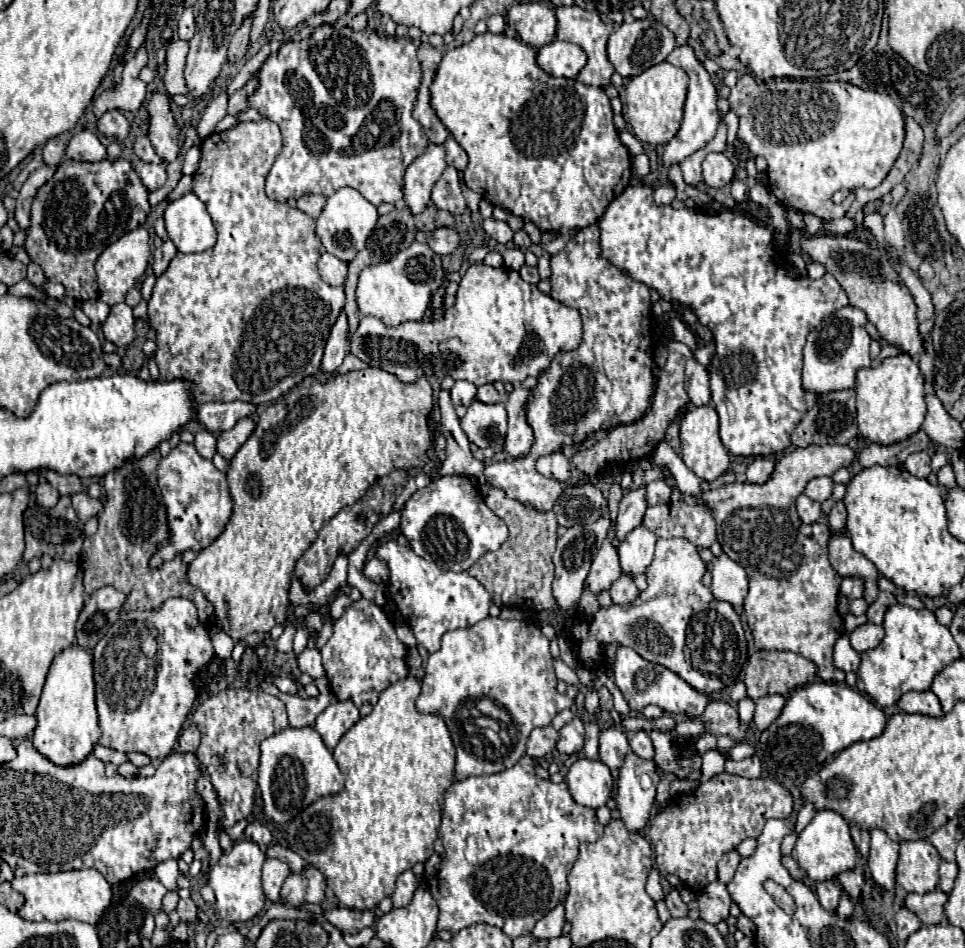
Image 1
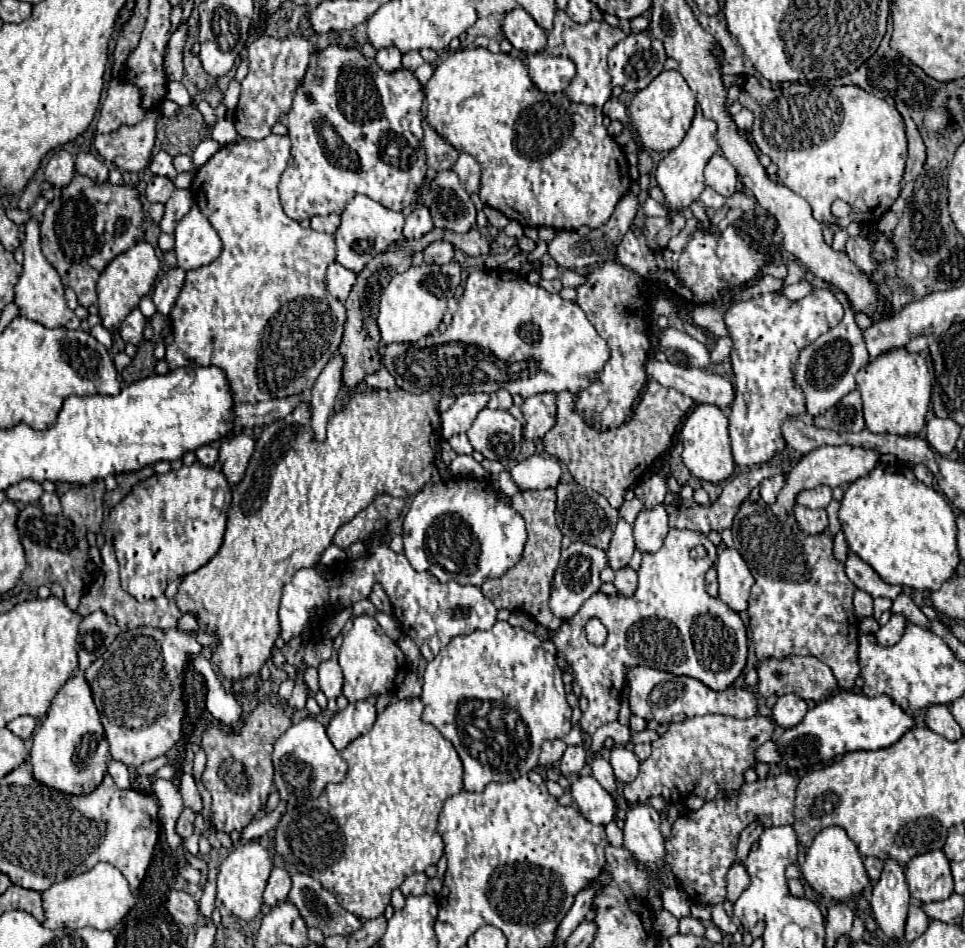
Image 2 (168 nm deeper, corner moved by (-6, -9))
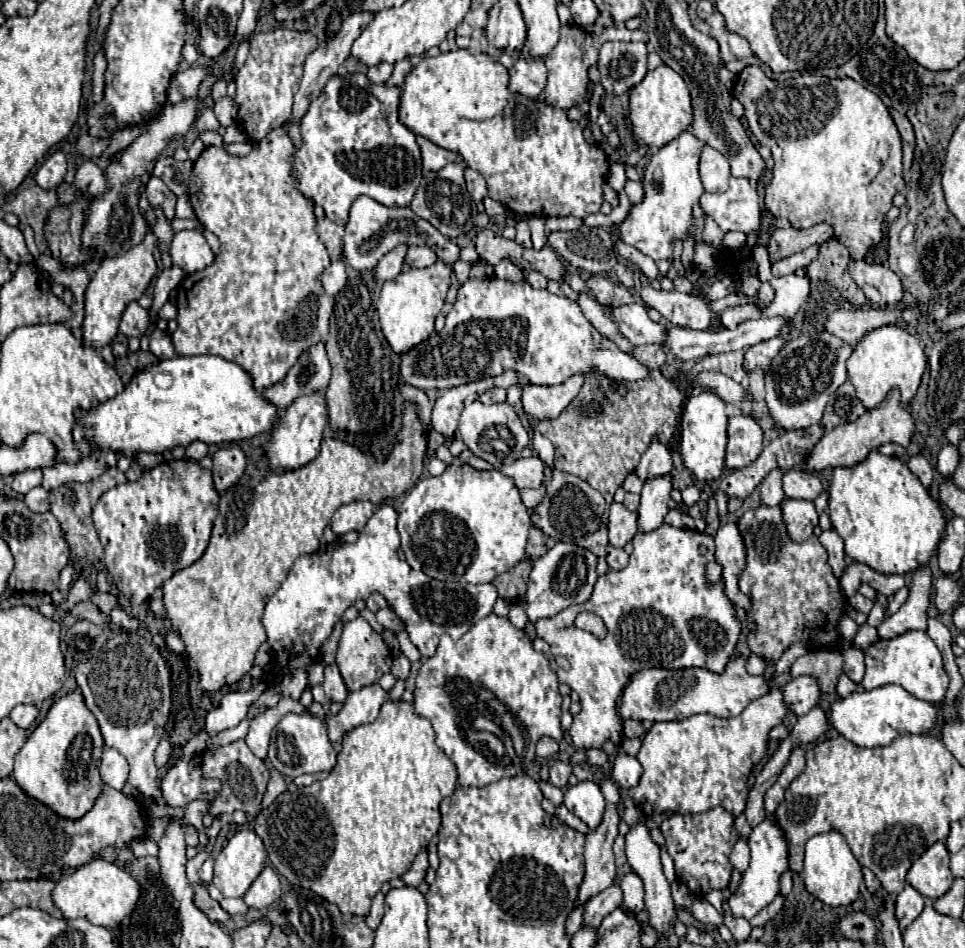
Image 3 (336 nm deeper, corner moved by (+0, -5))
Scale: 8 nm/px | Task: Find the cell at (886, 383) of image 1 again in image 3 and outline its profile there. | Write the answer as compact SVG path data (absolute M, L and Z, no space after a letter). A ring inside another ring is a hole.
M882 325L868 331L856 345L846 361L848 379L856 387L856 395L862 399L866 409L874 409L886 397L892 387L900 387L902 401L908 405L916 395L920 377L926 369L926 355L920 341L902 325Z

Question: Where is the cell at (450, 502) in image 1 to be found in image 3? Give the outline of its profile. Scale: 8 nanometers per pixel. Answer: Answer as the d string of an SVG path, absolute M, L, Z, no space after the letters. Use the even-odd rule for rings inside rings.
M448 465L438 477L420 479L420 483L406 495L398 515L398 533L406 561L412 569L424 571L438 581L488 583L494 581L496 575L512 571L526 559L528 529L530 513L520 499L514 479L502 475L498 469L478 471L470 465Z

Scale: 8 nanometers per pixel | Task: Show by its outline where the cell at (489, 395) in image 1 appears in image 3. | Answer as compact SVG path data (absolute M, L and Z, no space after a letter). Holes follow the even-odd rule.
M494 387L490 391L486 391L484 395L480 395L480 401L490 405L490 403L504 403L506 401L506 391L500 387Z

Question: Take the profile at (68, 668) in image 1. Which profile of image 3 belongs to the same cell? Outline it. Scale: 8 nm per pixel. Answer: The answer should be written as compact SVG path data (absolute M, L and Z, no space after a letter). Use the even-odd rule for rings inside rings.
M72 691L50 707L46 719L32 731L18 751L14 757L12 779L28 797L44 803L58 817L76 821L94 807L102 793L104 783L98 773L102 749L104 739L100 737L96 717L92 717L80 693Z

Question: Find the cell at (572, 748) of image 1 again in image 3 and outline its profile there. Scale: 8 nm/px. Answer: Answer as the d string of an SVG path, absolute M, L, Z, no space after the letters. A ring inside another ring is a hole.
M558 761L558 763L554 763L550 767L550 779L548 779L548 783L564 789L568 785L570 773L572 773L572 765L568 761Z

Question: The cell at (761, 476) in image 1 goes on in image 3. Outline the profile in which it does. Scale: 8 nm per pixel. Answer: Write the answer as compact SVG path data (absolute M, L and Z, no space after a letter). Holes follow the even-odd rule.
M774 469L772 473L768 473L768 477L760 483L760 497L764 505L782 505L782 501L786 499L784 491L782 491L782 471Z

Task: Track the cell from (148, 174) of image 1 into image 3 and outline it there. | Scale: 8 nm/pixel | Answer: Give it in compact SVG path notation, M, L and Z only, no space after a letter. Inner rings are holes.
M152 177L150 183L146 185L146 197L148 197L152 207L160 207L164 197L166 197L166 193L168 193L168 189L166 189L166 185L158 177Z

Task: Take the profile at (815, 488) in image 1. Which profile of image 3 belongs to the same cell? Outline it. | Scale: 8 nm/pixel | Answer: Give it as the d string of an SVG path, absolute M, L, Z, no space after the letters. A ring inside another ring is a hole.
M788 469L784 473L784 493L790 499L814 501L822 493L822 483L814 473L802 469Z

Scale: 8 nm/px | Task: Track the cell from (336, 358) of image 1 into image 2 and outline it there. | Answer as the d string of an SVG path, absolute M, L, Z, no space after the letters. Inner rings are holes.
M336 353L330 363L320 373L314 389L310 391L310 405L312 405L312 429L316 439L326 439L326 423L328 417L334 411L336 395L342 387L342 369L344 359L340 353Z

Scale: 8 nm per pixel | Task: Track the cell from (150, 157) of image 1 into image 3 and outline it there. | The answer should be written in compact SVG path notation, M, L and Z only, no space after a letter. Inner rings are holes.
M160 157L152 171L154 177L162 179L166 187L176 195L186 195L192 175L192 161L176 161L174 157Z

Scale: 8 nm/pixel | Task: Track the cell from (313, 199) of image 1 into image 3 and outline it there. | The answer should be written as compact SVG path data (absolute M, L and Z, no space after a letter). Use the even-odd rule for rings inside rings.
M326 217L324 219L318 219L318 225L316 225L316 233L320 237L320 241L326 245L328 253L330 253L330 259L332 261L342 261L344 255L342 255L342 237L344 237L344 227L328 221Z

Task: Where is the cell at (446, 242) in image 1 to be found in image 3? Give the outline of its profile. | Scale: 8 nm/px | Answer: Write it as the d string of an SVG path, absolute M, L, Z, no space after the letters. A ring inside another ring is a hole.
M408 247L404 263L410 267L430 267L436 263L436 253L428 247Z

